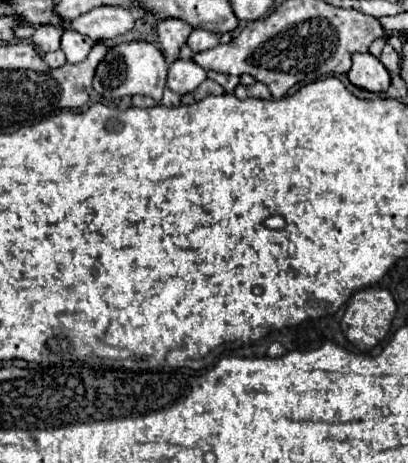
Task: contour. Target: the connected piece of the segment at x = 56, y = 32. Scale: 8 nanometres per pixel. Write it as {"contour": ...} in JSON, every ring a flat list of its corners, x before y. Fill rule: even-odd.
{"contour":[[38,25,36,33,32,35,32,43,40,53,48,53,48,51,58,51,60,49,60,37,62,37,64,29,62,27,54,27,54,25]]}

